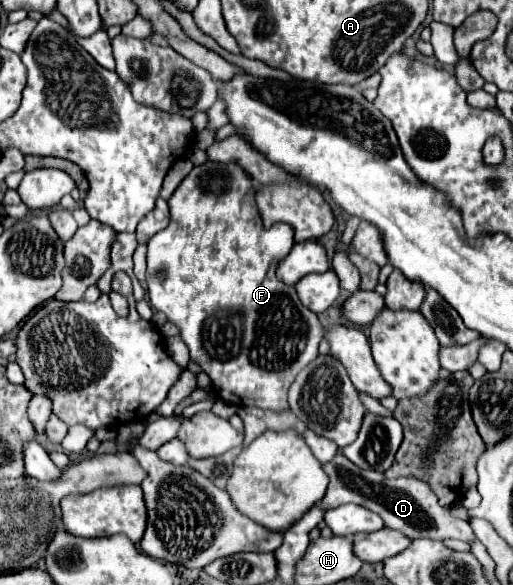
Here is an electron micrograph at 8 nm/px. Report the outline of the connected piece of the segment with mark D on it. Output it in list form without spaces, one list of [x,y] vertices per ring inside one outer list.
[[[340,451],[334,455],[332,461],[324,463],[322,469],[330,479],[326,495],[322,497],[322,501],[318,501],[318,505],[324,507],[324,511],[334,509],[344,503],[356,503],[356,505],[362,505],[362,507],[378,513],[386,527],[400,531],[410,539],[428,537],[428,539],[440,539],[440,541],[444,541],[444,539],[470,541],[474,537],[474,531],[470,529],[470,525],[464,521],[454,521],[450,511],[438,503],[438,499],[434,497],[434,491],[428,487],[428,483],[422,483],[420,479],[414,479],[414,477],[388,479],[388,477],[384,477],[384,473],[372,471],[372,469],[364,471],[364,469],[356,467],[350,459],[346,459]]]

